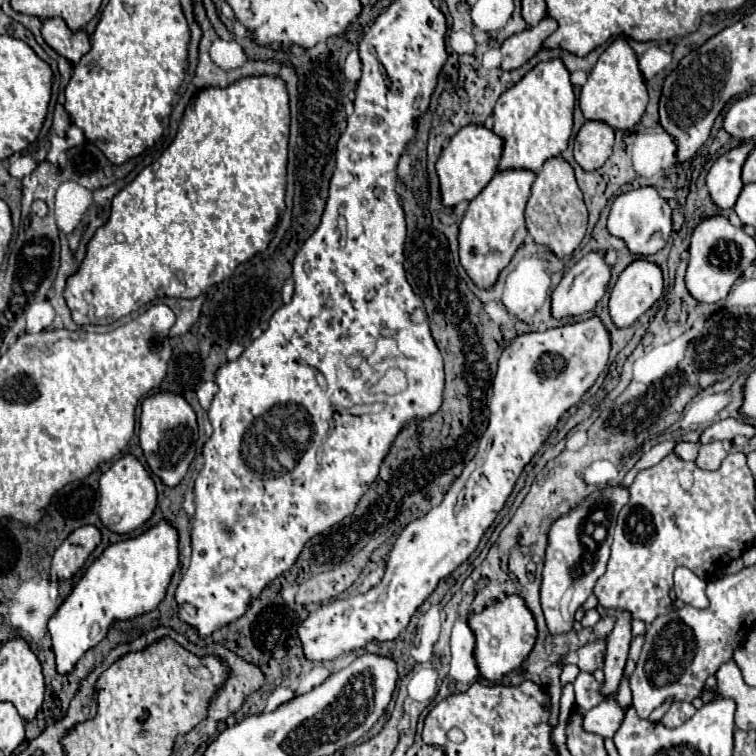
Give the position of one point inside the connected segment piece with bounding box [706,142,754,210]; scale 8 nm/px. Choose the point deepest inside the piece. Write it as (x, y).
(723, 180)

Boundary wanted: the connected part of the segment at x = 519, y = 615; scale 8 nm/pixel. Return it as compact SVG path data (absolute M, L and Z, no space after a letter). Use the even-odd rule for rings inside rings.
M506 596L504 600L484 608L480 614L472 614L468 626L476 638L474 660L478 672L484 680L490 682L498 682L502 676L516 670L526 660L536 642L536 622L530 610L526 608L524 600L518 596Z

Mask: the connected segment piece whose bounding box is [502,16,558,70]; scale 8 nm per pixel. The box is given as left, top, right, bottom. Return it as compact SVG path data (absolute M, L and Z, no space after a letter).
M544 18L542 22L538 22L536 26L510 36L504 44L502 44L502 70L514 70L520 68L522 64L526 64L546 42L546 38L556 30L558 22L554 18Z

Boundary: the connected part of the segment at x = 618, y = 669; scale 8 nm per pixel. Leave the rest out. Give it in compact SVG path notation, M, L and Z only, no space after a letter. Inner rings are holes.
M618 614L618 620L614 624L614 630L608 636L608 650L606 650L606 664L604 664L604 674L606 680L602 684L602 694L610 696L618 690L624 664L628 658L628 648L632 642L632 614Z

